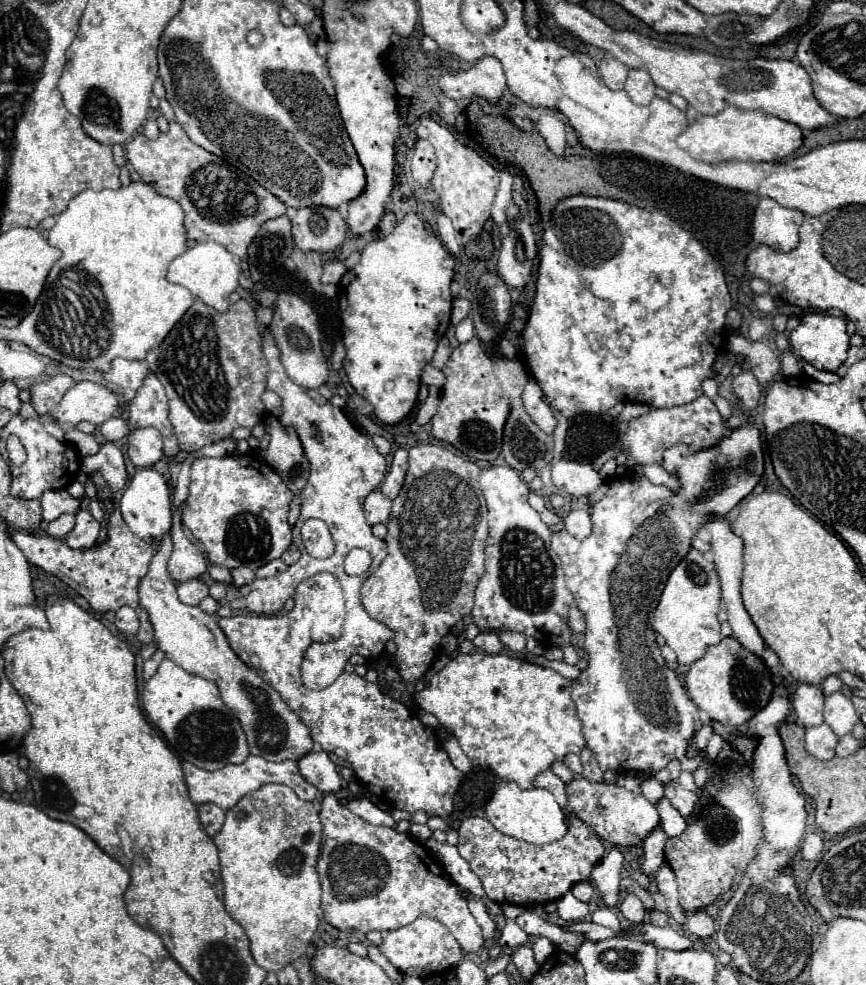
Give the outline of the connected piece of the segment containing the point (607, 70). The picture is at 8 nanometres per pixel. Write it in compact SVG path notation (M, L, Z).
M605 57L601 59L599 63L599 71L603 75L603 81L607 87L611 89L617 89L617 91L625 91L625 79L627 79L627 73L629 73L629 67L623 65L621 61L617 61L615 57Z

